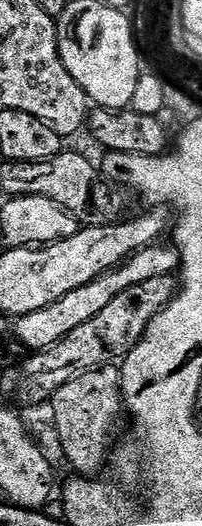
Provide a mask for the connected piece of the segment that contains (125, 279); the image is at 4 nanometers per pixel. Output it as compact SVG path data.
M154 246L139 250L134 256L130 256L125 263L109 272L104 272L99 278L87 282L87 286L79 286L79 290L71 290L59 302L51 302L51 306L43 306L43 310L31 310L31 314L23 314L16 317L17 340L23 347L29 348L30 353L43 352L45 349L55 346L64 336L69 336L83 326L83 322L91 322L99 310L107 310L110 302L115 302L124 292L137 288L143 282L151 282L151 278L163 278L172 276L180 269L181 255L176 247L161 248Z

